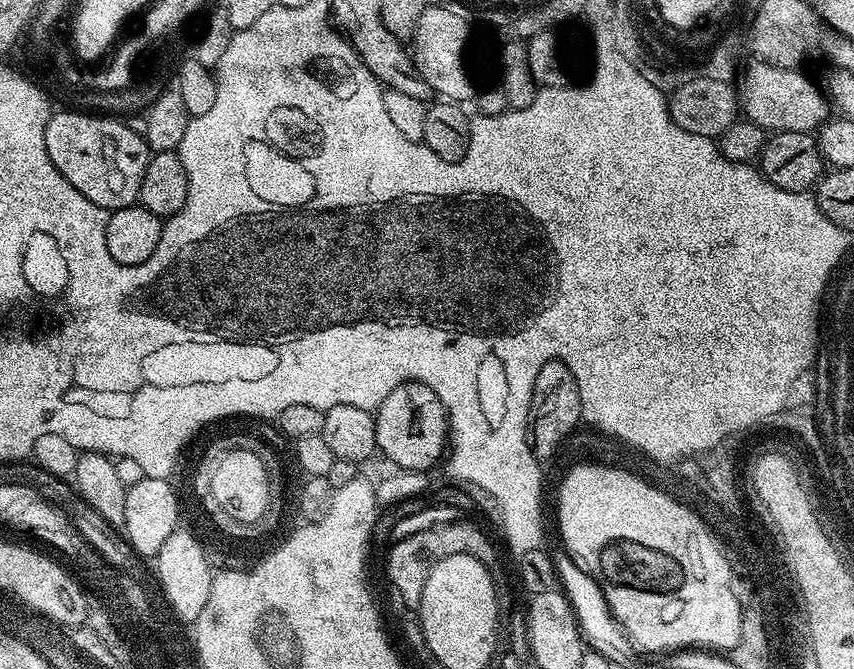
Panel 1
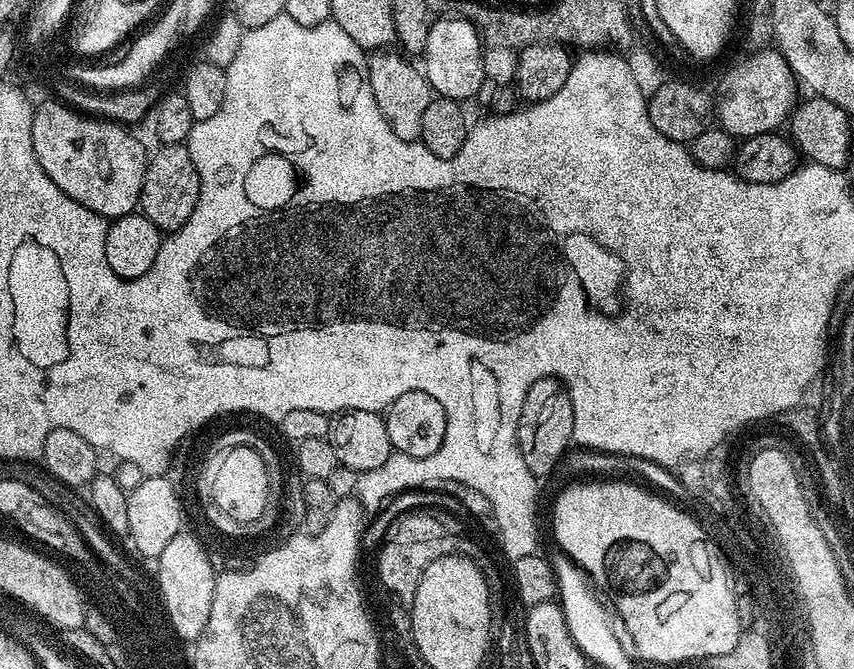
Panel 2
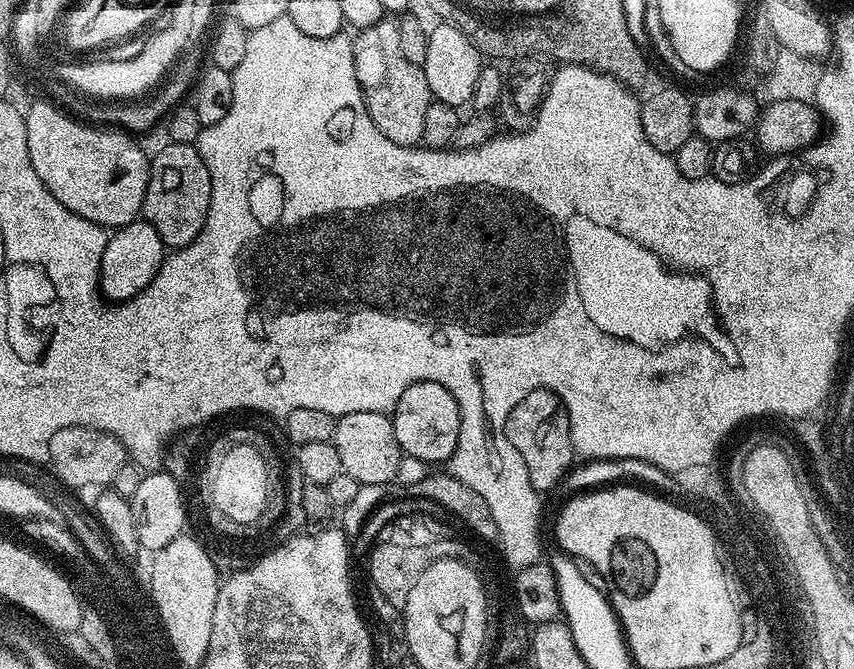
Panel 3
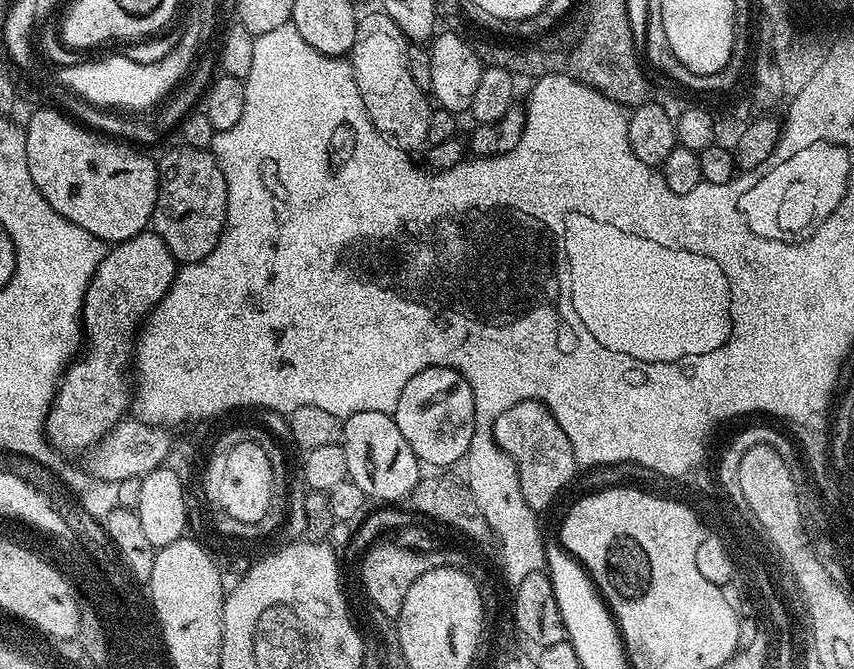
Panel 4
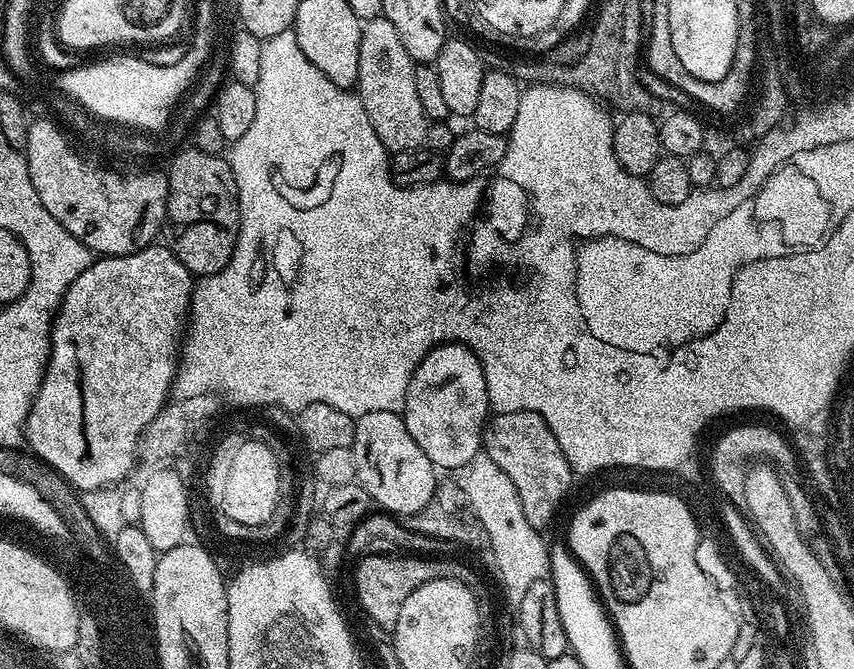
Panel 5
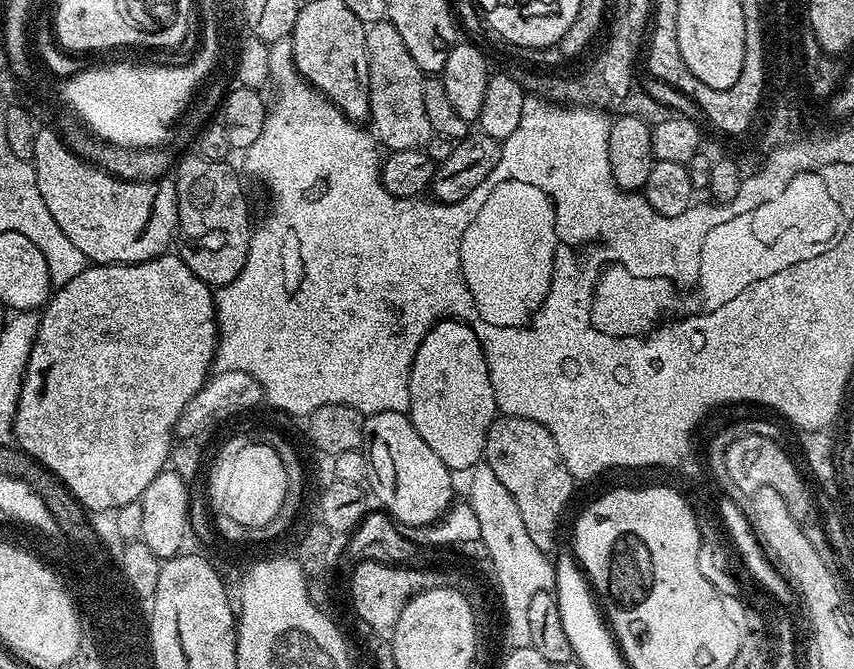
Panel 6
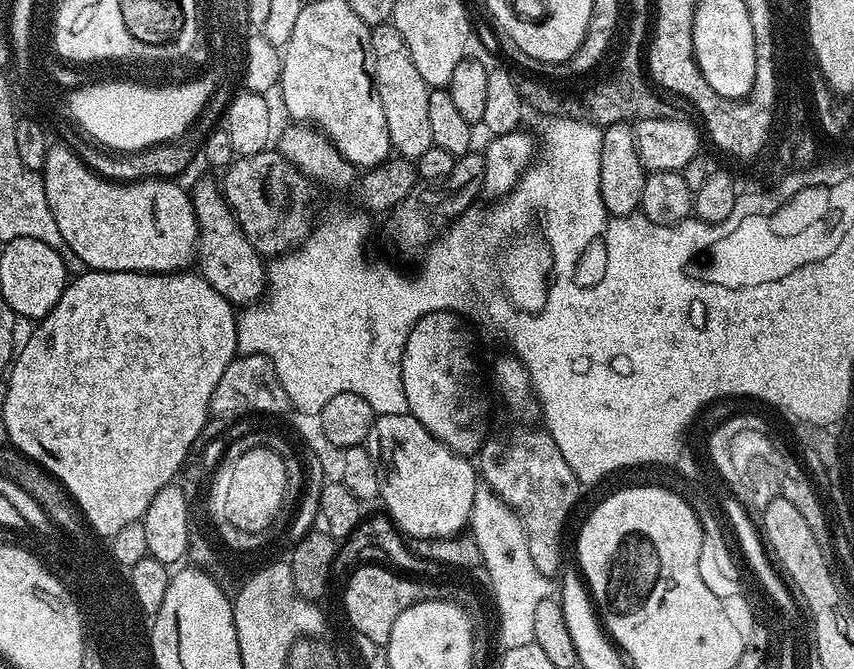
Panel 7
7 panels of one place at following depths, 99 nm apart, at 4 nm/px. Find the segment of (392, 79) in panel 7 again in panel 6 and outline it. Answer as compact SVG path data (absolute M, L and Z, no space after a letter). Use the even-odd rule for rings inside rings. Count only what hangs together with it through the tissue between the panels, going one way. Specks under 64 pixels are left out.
M385 18L377 24L367 25L364 37L371 131L388 152L423 149L434 135L430 118L426 118L426 106L422 103L425 73L421 72L418 62L410 58L410 50L406 50L406 42L402 42L402 34L398 34L391 20Z

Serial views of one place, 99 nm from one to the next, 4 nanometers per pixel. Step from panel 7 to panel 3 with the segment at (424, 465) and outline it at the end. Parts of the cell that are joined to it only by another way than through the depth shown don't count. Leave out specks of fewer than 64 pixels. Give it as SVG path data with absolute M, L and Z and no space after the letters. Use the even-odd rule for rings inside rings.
M355 412L339 417L332 444L338 450L342 471L362 486L388 484L395 481L402 471L402 453L398 438L394 438L392 417L387 412Z

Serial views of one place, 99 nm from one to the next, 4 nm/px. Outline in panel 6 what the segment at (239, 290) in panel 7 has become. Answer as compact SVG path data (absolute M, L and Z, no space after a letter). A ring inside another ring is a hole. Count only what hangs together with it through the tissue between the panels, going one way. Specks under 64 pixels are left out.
M191 155L174 168L178 236L184 239L184 249L179 249L178 255L204 284L223 286L238 278L246 262L254 220L248 217L248 200L240 185L241 173L236 173L228 160Z

